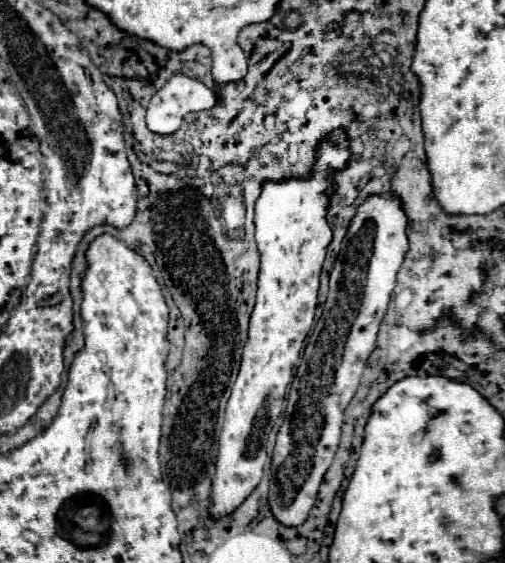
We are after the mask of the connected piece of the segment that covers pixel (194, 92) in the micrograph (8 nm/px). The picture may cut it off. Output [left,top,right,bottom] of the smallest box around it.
[147,74,217,135]

